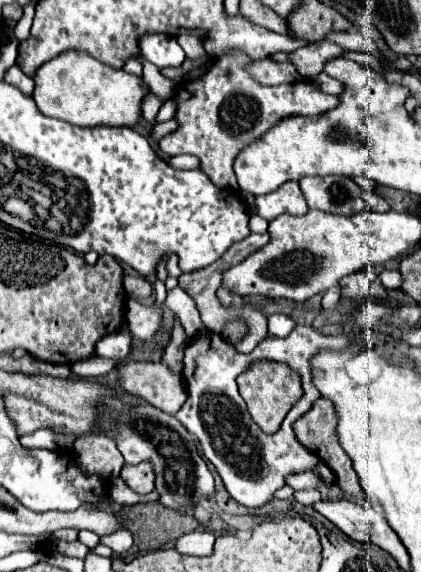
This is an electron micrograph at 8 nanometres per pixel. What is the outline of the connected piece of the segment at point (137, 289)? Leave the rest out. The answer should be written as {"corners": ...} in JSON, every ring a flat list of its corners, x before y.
{"corners":[[123,276,123,288,133,299,142,299,152,294,152,285,141,276]]}

